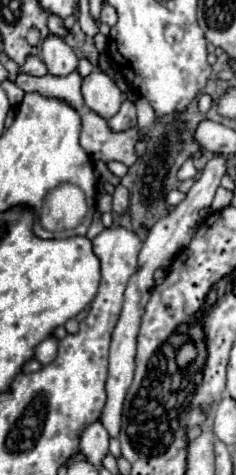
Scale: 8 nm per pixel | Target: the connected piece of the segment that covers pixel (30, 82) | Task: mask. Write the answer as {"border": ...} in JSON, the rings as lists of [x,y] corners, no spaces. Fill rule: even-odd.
{"border":[[[72,72],[68,76],[60,76],[60,78],[50,76],[50,74],[42,76],[42,78],[20,74],[16,80],[16,86],[20,86],[24,92],[38,92],[48,98],[64,100],[68,106],[72,106],[76,110],[84,108],[80,84],[82,84],[82,78],[78,76],[78,72]]]}

